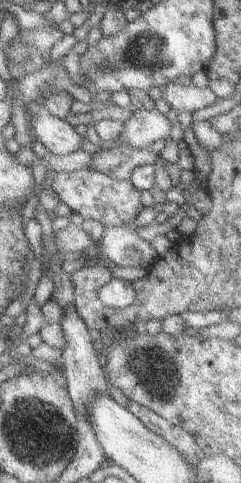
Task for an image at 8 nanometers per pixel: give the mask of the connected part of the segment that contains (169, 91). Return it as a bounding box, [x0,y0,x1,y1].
[162,82,216,112]

